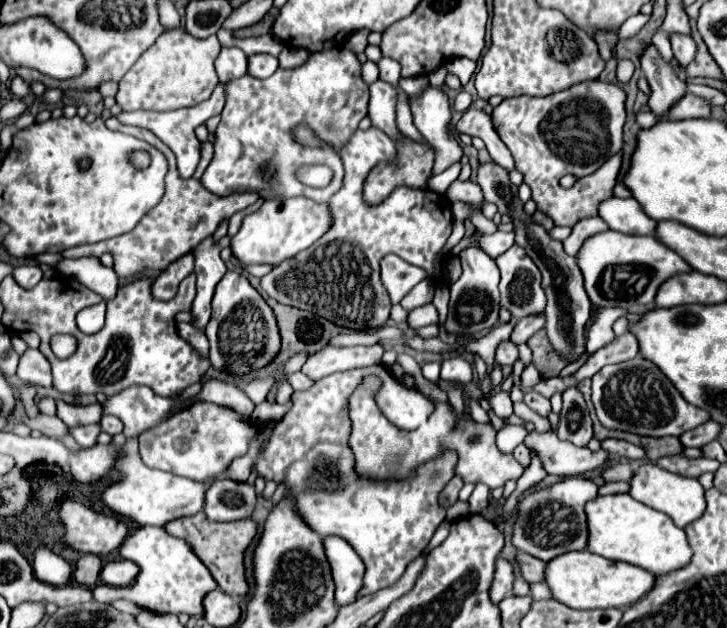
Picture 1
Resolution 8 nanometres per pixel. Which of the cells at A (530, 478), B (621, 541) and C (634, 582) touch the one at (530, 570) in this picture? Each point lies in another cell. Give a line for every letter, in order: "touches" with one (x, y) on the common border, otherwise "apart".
A: apart
B: apart
C: touches (545, 571)

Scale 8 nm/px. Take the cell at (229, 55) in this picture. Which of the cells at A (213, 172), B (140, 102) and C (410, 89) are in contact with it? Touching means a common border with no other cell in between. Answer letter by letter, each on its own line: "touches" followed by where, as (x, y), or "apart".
A: touches (236, 78)
B: touches (214, 66)
C: apart

